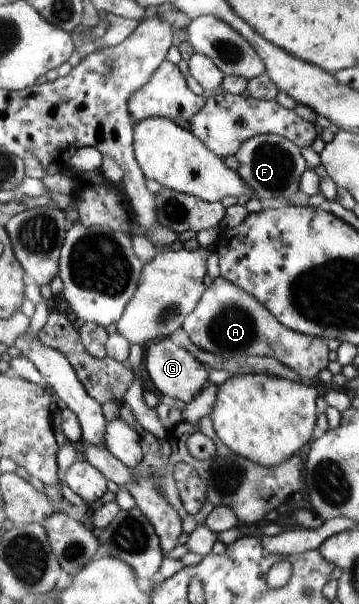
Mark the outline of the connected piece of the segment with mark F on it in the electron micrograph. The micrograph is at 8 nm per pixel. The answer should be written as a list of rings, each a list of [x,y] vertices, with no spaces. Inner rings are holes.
[[[279,135],[251,137],[241,148],[238,148],[234,156],[238,164],[236,173],[259,200],[275,200],[275,198],[289,200],[299,192],[301,175],[308,169],[301,155],[301,149]]]

